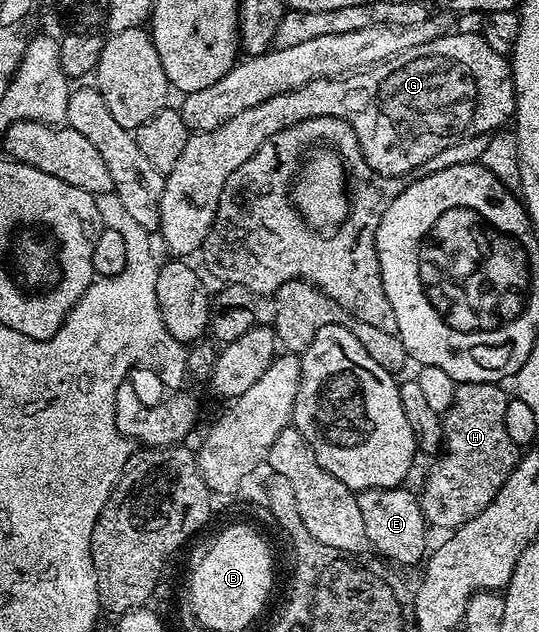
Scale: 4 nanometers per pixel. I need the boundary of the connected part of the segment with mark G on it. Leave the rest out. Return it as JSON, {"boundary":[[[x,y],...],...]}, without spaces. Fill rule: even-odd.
{"boundary":[[[450,33],[441,35],[435,41],[427,41],[427,45],[419,45],[407,49],[403,53],[399,53],[395,57],[391,57],[387,61],[377,64],[375,67],[366,67],[362,70],[352,72],[344,77],[336,79],[316,79],[294,91],[287,93],[279,93],[275,97],[271,97],[267,101],[263,101],[259,105],[251,105],[251,109],[243,109],[243,113],[235,113],[235,117],[231,117],[231,121],[227,121],[223,125],[219,125],[219,129],[214,131],[198,131],[190,134],[187,141],[187,149],[183,149],[182,156],[179,161],[175,161],[175,169],[171,169],[165,175],[165,189],[161,198],[161,222],[159,224],[159,232],[161,231],[161,239],[165,242],[165,247],[170,251],[173,257],[189,257],[192,251],[200,252],[203,244],[208,240],[210,231],[213,230],[213,218],[217,212],[219,205],[219,197],[223,193],[223,185],[227,185],[227,177],[231,177],[231,173],[235,173],[235,169],[239,169],[239,165],[243,165],[243,161],[247,161],[247,157],[251,157],[261,146],[265,144],[268,138],[273,134],[279,133],[285,127],[294,127],[308,119],[318,119],[319,117],[335,117],[336,119],[345,119],[353,127],[353,132],[357,134],[357,140],[362,151],[365,152],[369,167],[378,176],[403,175],[416,166],[422,165],[423,162],[435,157],[435,153],[443,153],[443,149],[448,149],[450,145],[455,145],[464,139],[470,139],[476,135],[489,135],[490,133],[504,128],[505,123],[514,118],[517,109],[517,90],[513,84],[513,68],[510,60],[504,54],[496,52],[485,40],[484,34],[475,35],[459,35]]]}

